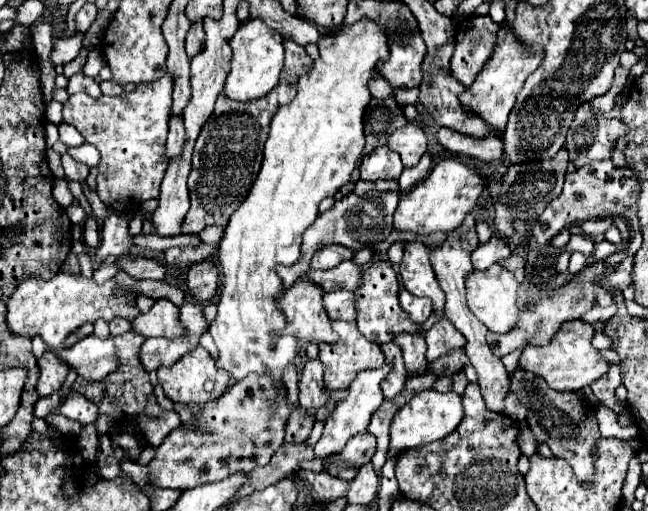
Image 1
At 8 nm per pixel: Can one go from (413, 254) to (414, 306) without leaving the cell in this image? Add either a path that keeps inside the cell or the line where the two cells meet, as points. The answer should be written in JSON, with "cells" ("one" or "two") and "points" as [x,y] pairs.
{"cells":"two","points":[[402,287],[405,288],[405,290],[408,290],[409,294],[415,295],[416,297],[431,299],[434,306],[434,312]]}

